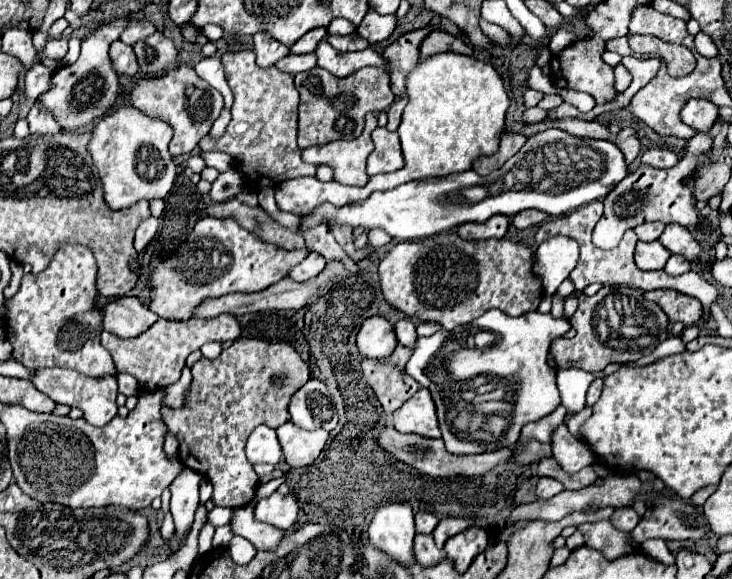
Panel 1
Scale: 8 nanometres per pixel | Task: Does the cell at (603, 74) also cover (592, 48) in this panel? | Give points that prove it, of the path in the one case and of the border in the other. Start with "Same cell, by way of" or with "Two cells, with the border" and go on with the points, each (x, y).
Same cell, by way of (597, 77)

